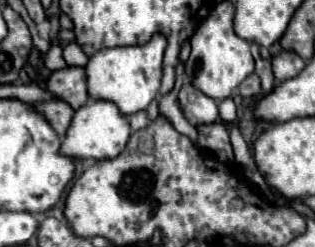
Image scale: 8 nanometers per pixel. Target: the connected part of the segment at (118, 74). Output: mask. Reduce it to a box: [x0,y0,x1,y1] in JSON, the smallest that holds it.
[85,35,167,117]

